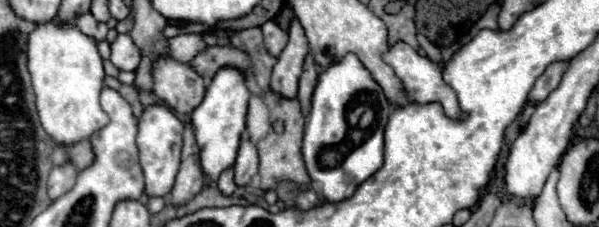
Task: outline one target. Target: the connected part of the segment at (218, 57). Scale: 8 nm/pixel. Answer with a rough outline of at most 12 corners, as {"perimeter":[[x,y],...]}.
{"perimeter":[[210,46],[192,68],[212,78],[222,66],[248,72],[250,58],[232,46]]}

